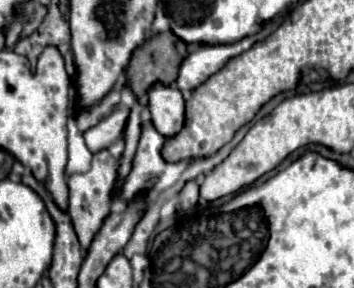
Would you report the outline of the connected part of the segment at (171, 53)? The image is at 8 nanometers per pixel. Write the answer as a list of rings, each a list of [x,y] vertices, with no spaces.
[[[162,32],[146,40],[132,54],[128,66],[128,84],[132,90],[148,90],[156,80],[174,84],[180,64],[188,54],[186,42],[178,40],[174,32]]]

